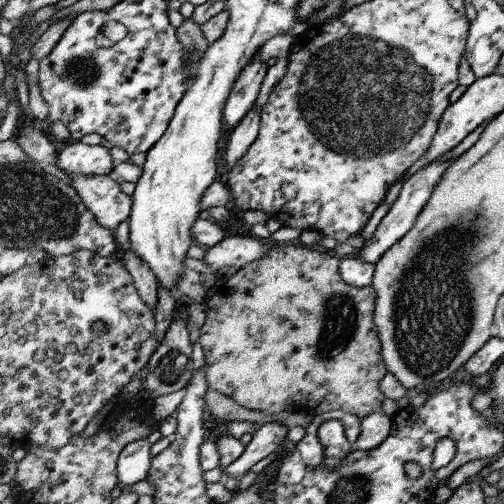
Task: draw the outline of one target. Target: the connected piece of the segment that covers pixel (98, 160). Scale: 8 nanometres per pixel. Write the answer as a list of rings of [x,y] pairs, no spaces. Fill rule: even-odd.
[[[70,141],[69,146],[58,153],[55,164],[68,176],[109,175],[116,165],[106,147],[81,141]]]

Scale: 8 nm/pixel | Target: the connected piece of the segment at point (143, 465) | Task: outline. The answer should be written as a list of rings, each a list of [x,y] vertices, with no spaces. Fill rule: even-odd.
[[[148,438],[128,443],[117,460],[117,477],[122,484],[136,484],[147,477],[151,465],[151,444]]]

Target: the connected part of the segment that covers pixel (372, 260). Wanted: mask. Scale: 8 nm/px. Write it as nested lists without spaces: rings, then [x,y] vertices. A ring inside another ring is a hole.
[[[452,161],[442,163],[432,162],[428,166],[416,171],[403,180],[403,187],[396,200],[392,203],[388,214],[384,216],[379,228],[374,231],[372,238],[365,240],[363,247],[355,252],[355,256],[362,262],[375,265],[380,257],[393,245],[396,244],[413,227],[414,221],[418,218],[420,211],[428,202],[436,184],[443,176],[444,171],[449,168]]]

